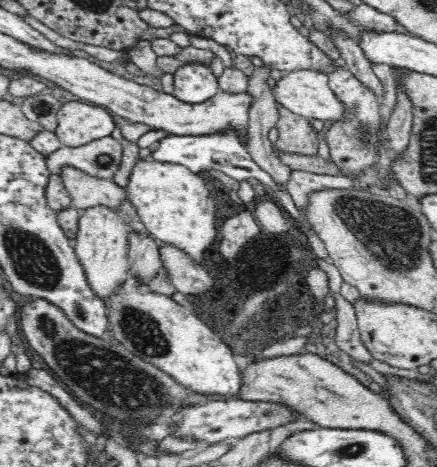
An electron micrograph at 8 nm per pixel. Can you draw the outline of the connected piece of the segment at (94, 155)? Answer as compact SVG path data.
M111 135L90 140L82 146L60 146L45 155L51 174L60 174L64 166L73 166L90 176L110 179L118 170L122 158L122 145Z

